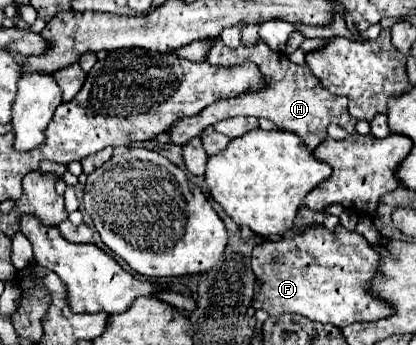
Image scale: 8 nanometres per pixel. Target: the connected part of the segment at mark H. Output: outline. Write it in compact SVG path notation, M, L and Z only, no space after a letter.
M217 37L213 41L213 47L211 47L207 59L213 65L227 65L227 67L243 63L243 61L253 61L261 67L261 73L265 75L267 85L259 93L247 93L247 95L241 95L241 97L235 97L235 99L217 101L217 103L205 107L195 117L179 119L171 127L171 139L173 139L175 145L187 145L193 137L199 137L205 127L215 125L217 121L223 121L223 119L229 119L229 117L237 117L237 115L267 117L277 127L297 133L305 141L307 149L311 149L311 151L317 149L327 139L327 125L329 123L337 123L347 133L355 133L357 121L353 121L353 117L349 117L349 113L347 113L347 97L337 97L337 95L331 95L329 91L325 91L321 87L321 83L311 75L307 65L291 63L287 59L287 55L269 49L269 45L265 45L265 41L259 39L255 45L239 45L237 49L229 49L221 41L221 37Z

